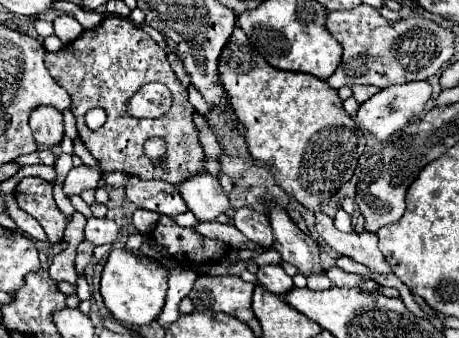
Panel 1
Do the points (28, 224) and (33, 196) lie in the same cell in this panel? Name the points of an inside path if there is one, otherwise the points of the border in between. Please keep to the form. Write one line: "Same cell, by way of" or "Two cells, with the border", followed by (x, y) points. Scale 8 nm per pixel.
Two cells, with the border (21, 210), (24, 210), (37, 220), (45, 229), (52, 243), (58, 243)

